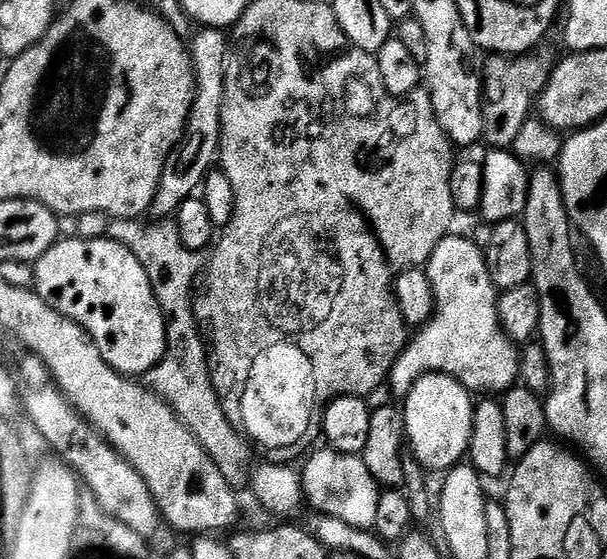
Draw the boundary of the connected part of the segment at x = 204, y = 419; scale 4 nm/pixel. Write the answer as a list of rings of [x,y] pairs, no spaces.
[[[138,220],[123,221],[122,231],[116,234],[116,238],[134,253],[136,260],[140,260],[152,284],[158,307],[166,318],[166,354],[150,371],[148,385],[155,394],[159,394],[173,406],[178,419],[192,431],[196,440],[200,440],[208,456],[212,456],[216,468],[224,472],[232,489],[245,491],[248,486],[248,471],[252,466],[252,446],[226,419],[226,413],[210,379],[208,347],[194,318],[194,281],[197,278],[199,281],[200,275],[207,269],[207,255],[201,250],[184,248],[177,221],[158,220],[153,223],[155,226],[141,226],[142,224]]]

